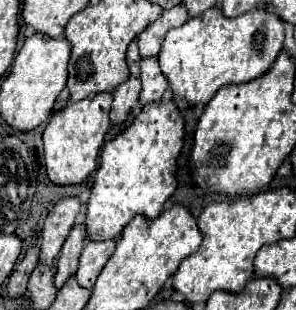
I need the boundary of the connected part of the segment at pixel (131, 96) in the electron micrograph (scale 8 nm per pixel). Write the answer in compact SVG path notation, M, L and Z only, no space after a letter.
M136 40L130 44L126 60L130 66L130 78L112 92L114 102L110 110L110 120L114 124L124 124L128 120L140 94L140 54L136 52Z

